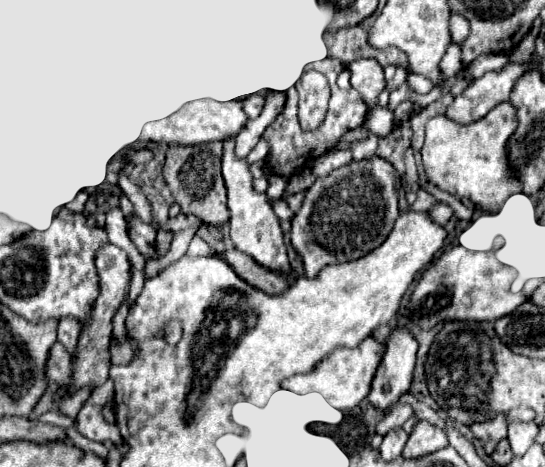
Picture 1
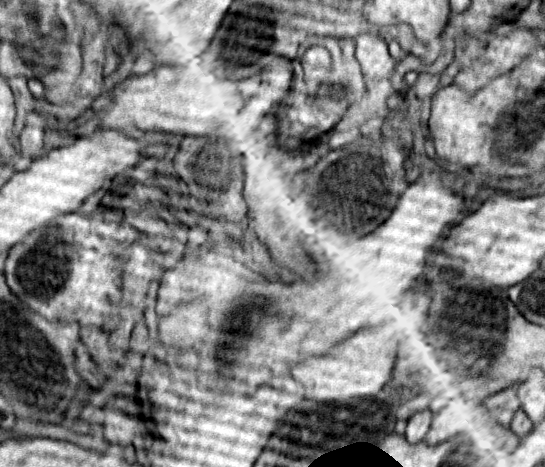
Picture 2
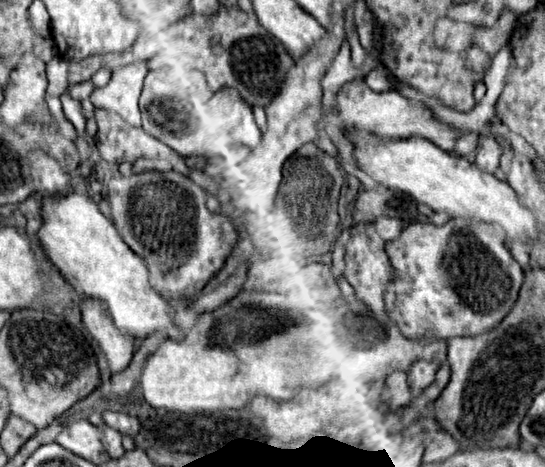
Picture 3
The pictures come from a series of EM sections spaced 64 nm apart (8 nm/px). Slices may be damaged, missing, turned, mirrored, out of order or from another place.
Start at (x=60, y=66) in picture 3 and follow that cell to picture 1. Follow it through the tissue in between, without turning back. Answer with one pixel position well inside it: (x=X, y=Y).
(x=419, y=84)

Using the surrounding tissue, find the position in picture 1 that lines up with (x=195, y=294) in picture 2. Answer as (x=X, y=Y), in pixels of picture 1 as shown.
(x=175, y=302)

